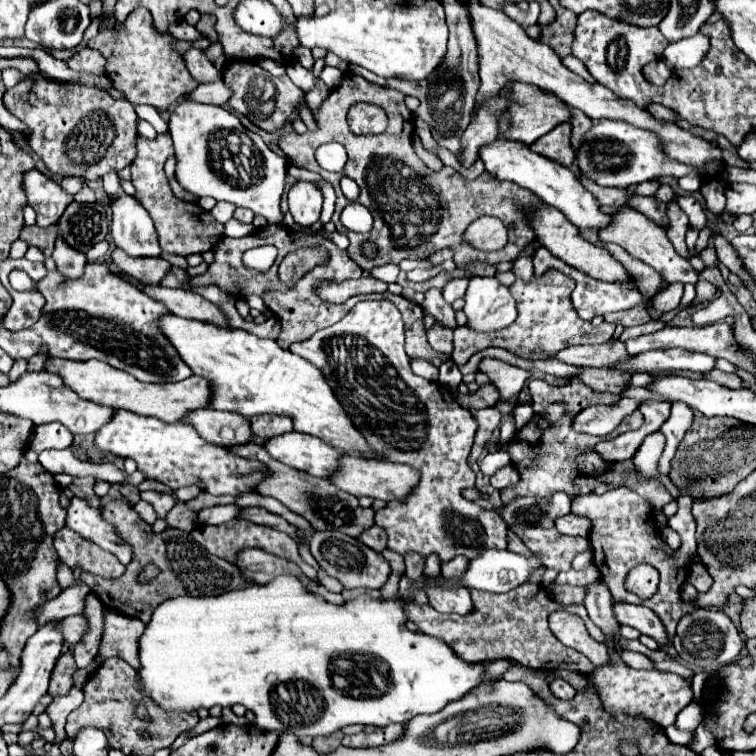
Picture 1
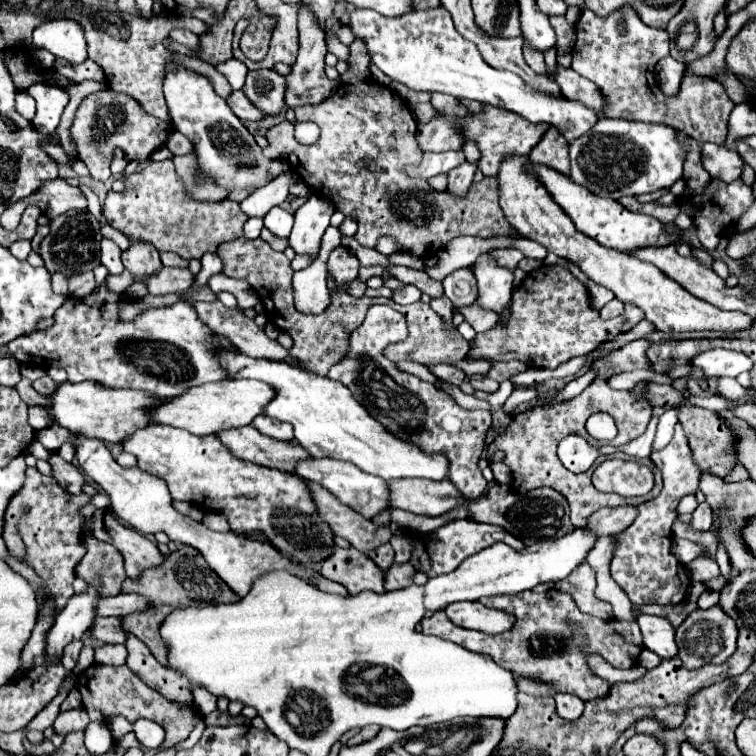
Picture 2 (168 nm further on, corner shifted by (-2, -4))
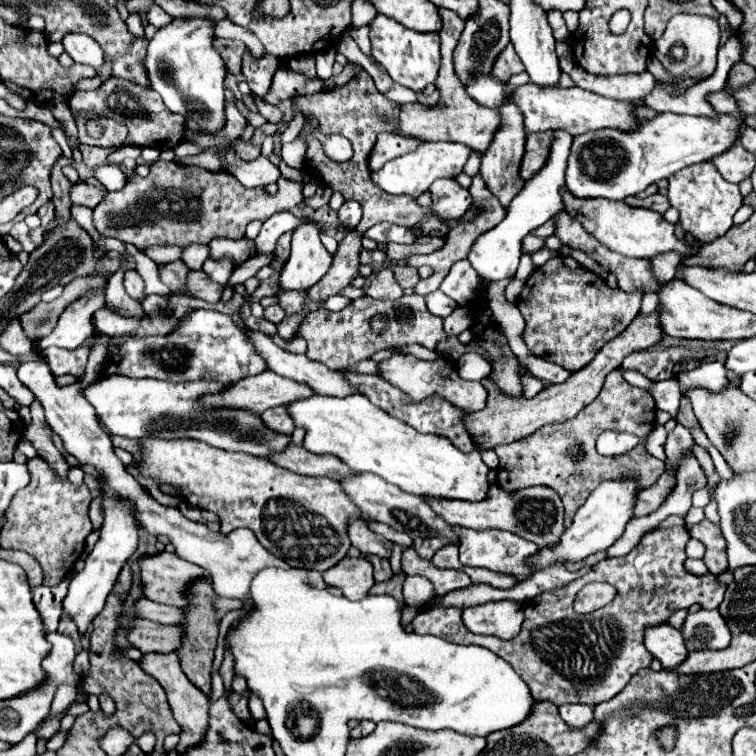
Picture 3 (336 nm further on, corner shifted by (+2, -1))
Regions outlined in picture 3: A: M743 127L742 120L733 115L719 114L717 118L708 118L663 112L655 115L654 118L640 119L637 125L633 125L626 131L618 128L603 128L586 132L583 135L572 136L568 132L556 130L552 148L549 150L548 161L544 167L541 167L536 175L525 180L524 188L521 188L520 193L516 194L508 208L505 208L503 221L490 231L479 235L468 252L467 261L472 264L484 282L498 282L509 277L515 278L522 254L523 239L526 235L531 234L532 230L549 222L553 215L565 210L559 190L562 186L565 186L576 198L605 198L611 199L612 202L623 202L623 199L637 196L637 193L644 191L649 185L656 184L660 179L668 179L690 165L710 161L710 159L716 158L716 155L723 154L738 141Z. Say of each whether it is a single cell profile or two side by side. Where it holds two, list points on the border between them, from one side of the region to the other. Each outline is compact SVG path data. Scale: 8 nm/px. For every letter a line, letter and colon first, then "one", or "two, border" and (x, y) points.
A: two, border (573, 136), (564, 170), (565, 185)

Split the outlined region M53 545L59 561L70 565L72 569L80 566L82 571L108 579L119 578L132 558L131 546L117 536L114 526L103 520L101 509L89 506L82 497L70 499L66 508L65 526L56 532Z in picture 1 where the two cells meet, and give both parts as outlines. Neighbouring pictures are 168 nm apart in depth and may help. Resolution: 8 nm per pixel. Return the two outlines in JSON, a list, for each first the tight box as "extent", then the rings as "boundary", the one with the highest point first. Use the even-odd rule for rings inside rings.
[{"extent":[65,497,131,565],"boundary":[[[82,497],[70,499],[66,508],[65,526],[85,540],[114,554],[125,565],[130,563],[131,546],[117,536],[114,526],[103,520],[101,509],[89,506]]]},{"extent":[53,526,126,579],"boundary":[[[66,526],[56,532],[53,545],[59,556],[59,561],[70,565],[72,569],[75,566],[80,566],[82,571],[108,579],[119,578],[125,572],[126,565],[114,554],[85,540],[80,534]]]}]

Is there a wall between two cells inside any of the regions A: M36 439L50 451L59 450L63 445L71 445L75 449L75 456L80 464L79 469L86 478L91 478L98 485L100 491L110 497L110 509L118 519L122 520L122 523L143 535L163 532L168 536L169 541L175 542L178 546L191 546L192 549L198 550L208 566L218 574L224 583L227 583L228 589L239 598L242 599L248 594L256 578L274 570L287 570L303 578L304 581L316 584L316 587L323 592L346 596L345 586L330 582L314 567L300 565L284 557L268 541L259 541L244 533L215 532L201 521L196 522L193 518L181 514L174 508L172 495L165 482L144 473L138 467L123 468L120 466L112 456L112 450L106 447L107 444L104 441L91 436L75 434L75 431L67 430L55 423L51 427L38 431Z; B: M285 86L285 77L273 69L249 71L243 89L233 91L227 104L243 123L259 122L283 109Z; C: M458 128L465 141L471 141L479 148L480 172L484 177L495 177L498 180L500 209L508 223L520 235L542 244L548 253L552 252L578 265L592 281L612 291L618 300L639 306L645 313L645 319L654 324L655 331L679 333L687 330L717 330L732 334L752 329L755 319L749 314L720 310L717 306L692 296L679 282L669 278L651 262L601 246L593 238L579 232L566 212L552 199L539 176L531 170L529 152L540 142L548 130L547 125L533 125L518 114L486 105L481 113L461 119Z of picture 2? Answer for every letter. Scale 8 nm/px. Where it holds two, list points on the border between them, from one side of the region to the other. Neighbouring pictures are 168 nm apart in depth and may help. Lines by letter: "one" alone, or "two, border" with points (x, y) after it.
A: one
B: two, border (243, 89), (246, 96), (267, 115)
C: two, border (528, 155), (507, 154), (499, 163), (496, 176)

